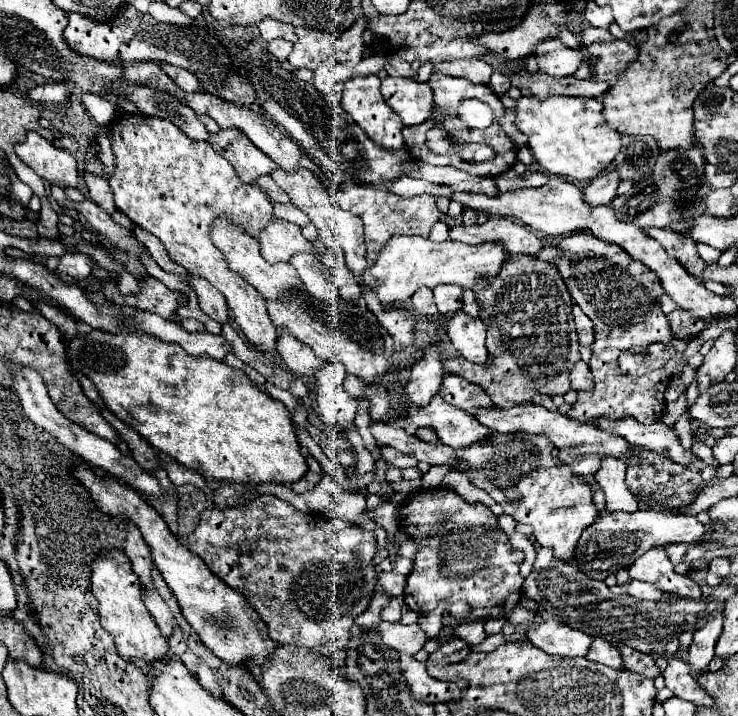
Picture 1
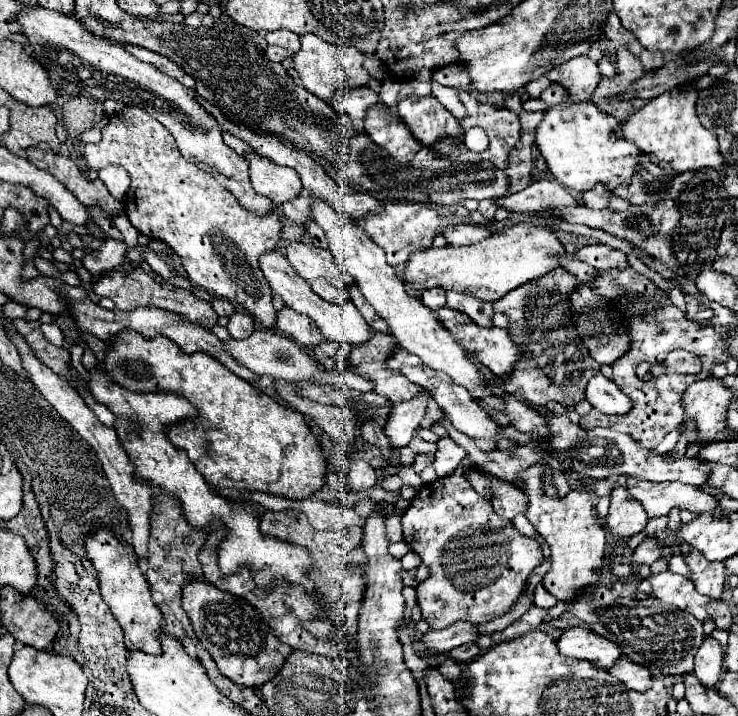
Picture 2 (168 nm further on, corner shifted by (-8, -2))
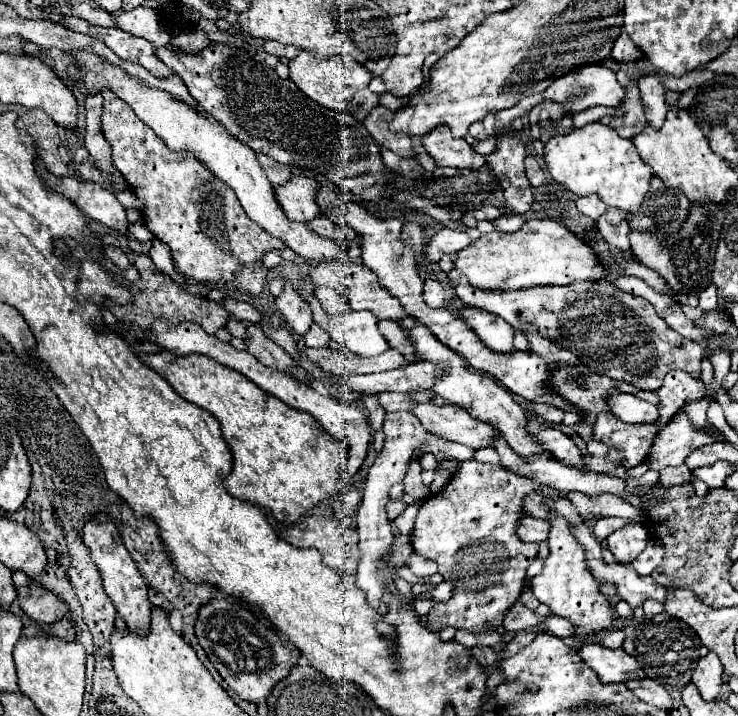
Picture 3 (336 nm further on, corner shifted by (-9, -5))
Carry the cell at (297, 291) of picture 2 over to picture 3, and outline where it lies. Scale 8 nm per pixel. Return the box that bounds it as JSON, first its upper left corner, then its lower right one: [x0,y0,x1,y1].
[307,294,389,356]

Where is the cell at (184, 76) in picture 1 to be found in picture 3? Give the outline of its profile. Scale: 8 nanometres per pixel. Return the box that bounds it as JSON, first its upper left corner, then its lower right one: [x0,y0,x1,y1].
[61,16,173,78]

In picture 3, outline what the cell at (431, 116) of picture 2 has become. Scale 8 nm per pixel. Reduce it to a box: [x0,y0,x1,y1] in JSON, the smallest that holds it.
[423,126,485,170]

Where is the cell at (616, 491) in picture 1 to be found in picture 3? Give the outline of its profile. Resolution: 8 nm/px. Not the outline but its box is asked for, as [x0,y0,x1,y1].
[607,524,649,564]

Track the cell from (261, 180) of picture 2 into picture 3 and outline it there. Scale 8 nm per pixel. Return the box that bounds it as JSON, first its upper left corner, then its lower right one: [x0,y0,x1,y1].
[275,176,323,222]

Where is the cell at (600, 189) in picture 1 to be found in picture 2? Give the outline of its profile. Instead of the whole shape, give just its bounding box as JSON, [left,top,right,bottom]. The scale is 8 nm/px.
[582,185,612,209]

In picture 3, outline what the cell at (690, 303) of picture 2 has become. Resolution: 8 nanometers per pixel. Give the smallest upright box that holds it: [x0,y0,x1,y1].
[699,284,717,312]

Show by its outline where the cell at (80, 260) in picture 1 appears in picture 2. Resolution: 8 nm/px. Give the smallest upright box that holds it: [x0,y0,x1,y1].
[82,239,126,277]

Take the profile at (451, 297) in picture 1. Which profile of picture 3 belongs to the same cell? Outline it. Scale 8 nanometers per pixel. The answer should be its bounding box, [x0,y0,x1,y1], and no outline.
[463,306,517,354]

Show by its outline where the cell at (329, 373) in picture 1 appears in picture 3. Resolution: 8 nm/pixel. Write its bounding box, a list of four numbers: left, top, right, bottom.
[303,322,331,348]

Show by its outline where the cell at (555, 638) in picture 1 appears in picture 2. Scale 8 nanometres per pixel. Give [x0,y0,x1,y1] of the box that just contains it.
[556,627,622,669]

